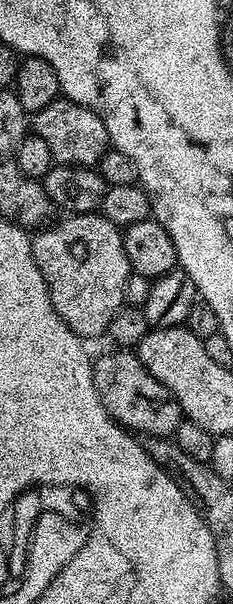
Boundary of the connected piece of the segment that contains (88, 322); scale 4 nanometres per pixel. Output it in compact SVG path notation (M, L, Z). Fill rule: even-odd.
M99 212L94 213L78 213L68 215L63 218L65 221L61 225L57 223L49 224L47 227L39 230L40 234L32 237L32 254L34 255L34 263L38 263L38 267L42 271L42 279L46 279L46 287L50 295L50 303L54 303L54 311L58 311L58 315L66 323L66 327L70 327L70 331L74 331L80 338L89 339L88 337L104 337L108 332L110 323L114 319L114 315L124 305L124 292L126 291L126 279L130 272L128 260L126 259L126 247L124 246L124 234L122 229L112 222L108 222L106 218L101 216Z

